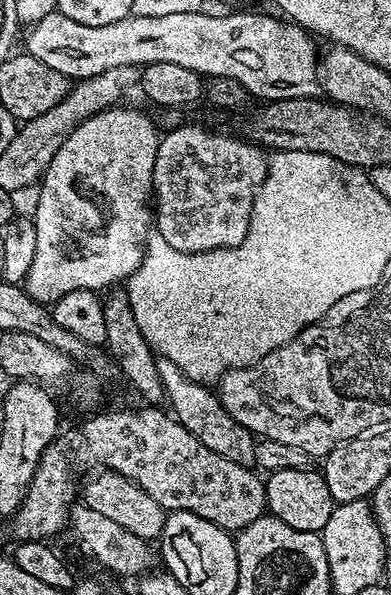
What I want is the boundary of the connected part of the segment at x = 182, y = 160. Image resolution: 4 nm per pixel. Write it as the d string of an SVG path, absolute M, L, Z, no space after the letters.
M178 124L160 135L155 152L153 192L155 199L155 230L180 250L226 250L238 246L247 234L253 201L266 176L266 155L260 145L244 137L208 130L205 126Z

